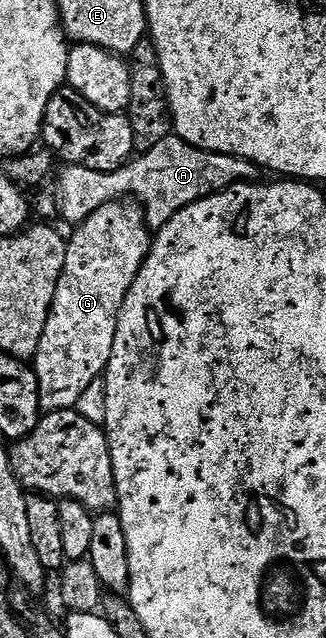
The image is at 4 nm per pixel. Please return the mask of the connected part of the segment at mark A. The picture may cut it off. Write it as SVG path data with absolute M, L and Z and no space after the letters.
M172 135L161 139L157 147L136 156L130 163L112 173L89 171L80 165L60 168L57 173L59 213L71 227L78 227L85 219L89 219L89 215L93 215L93 211L97 211L97 207L108 205L116 199L130 198L130 193L135 192L134 200L141 206L148 226L157 231L169 219L173 219L177 211L234 185L258 182L259 176L259 166L246 161L244 157L198 149Z

